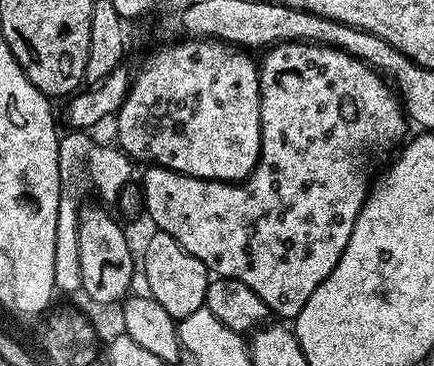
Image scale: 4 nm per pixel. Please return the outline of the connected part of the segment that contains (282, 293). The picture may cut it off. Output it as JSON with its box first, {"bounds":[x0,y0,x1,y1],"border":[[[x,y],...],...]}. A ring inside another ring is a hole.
{"bounds":[142,44,406,318],"border":[[[274,44],[263,53],[264,61],[258,64],[260,74],[260,160],[256,169],[246,181],[246,186],[240,182],[227,180],[199,180],[196,176],[184,176],[180,172],[171,172],[168,168],[149,167],[142,185],[142,204],[152,215],[155,227],[159,231],[170,234],[194,258],[198,258],[207,266],[209,273],[226,279],[237,279],[250,287],[268,306],[269,313],[280,318],[295,318],[306,306],[310,294],[318,290],[318,286],[338,266],[338,258],[342,258],[342,250],[346,250],[346,242],[350,242],[350,234],[354,230],[354,222],[361,208],[366,203],[366,188],[364,192],[364,172],[360,169],[363,162],[364,147],[368,143],[384,144],[387,140],[396,140],[404,132],[406,113],[402,107],[399,95],[390,87],[389,81],[375,68],[363,64],[357,56],[346,54],[337,48],[325,44]]]}

